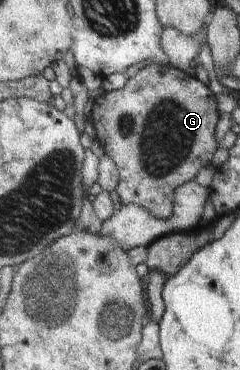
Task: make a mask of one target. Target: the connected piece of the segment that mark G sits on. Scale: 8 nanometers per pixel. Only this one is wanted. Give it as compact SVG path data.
M151 64L138 70L138 72L130 78L127 78L123 87L109 92L105 91L103 94L92 99L90 103L91 112L89 113L88 123L94 128L95 139L98 141L102 151L106 154L116 166L117 184L115 187L116 195L119 201L126 204L136 204L143 207L147 212L150 212L152 217L158 219L166 219L171 215L173 204L173 191L183 183L194 180L196 172L201 167L210 164L210 157L216 148L216 141L214 137L214 130L217 121L219 120L219 113L217 110L217 101L215 100L215 91L211 87L206 87L204 84L196 80L186 72L173 68L168 64Z

